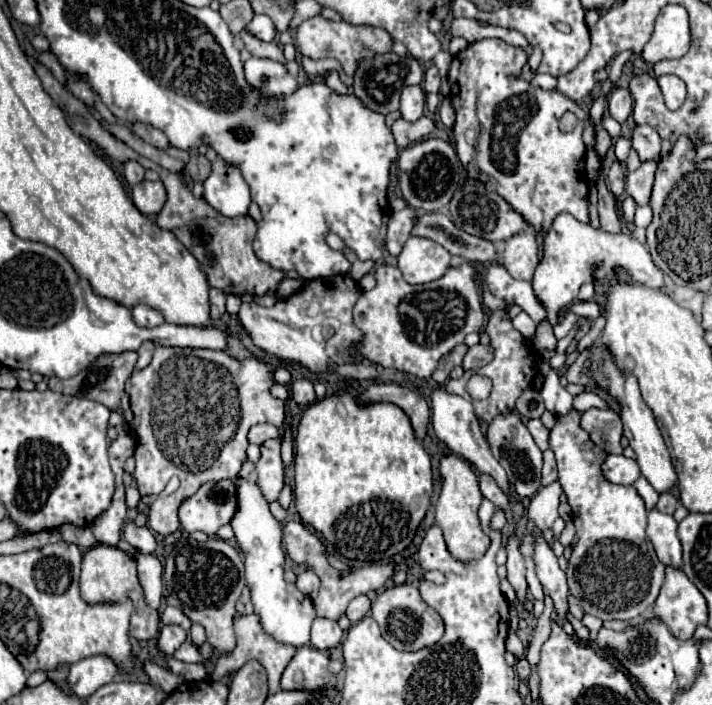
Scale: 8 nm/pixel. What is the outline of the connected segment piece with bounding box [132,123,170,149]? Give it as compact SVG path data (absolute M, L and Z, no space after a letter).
M136 123L136 125L132 125L132 131L134 131L138 137L142 137L146 143L154 145L154 147L166 149L166 147L170 145L170 143L168 143L168 137L166 137L160 129L156 129L156 127L152 127L152 125Z

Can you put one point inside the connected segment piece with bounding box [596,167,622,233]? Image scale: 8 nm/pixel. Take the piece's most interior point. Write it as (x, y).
(607, 211)

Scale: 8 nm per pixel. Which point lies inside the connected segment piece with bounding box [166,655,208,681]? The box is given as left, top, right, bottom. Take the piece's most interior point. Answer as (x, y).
(192, 672)

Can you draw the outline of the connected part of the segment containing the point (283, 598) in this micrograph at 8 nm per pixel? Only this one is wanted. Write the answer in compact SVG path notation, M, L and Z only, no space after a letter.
M234 479L236 485L236 517L230 525L236 535L236 543L246 557L246 581L252 591L254 611L262 619L262 627L280 643L294 647L310 645L310 625L316 619L312 599L300 593L294 585L284 581L284 551L282 551L282 525L272 517L268 501L260 493L260 487L252 479Z

